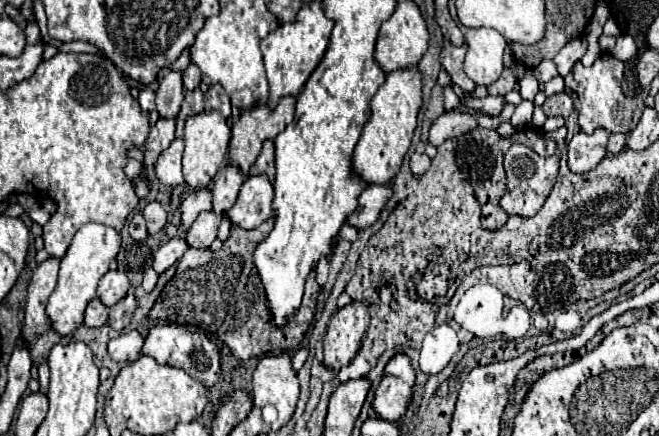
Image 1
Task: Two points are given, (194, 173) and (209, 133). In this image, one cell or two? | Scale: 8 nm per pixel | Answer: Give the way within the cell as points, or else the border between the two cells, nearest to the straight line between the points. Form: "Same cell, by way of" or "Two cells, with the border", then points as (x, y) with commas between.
Same cell, by way of (201, 152)

